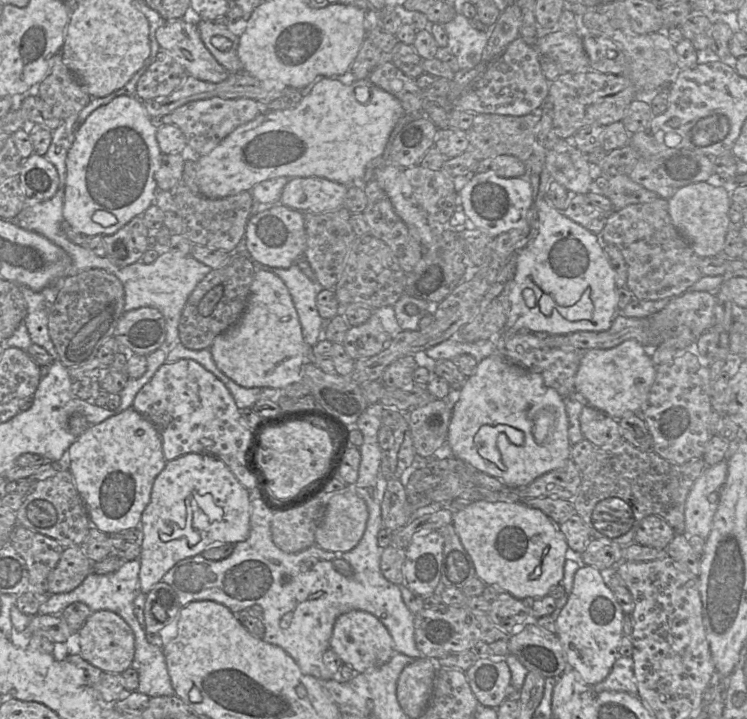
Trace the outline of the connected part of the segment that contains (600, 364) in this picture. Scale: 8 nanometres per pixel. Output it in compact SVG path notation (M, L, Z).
M634 339L608 349L588 349L581 354L574 392L591 407L619 420L625 413L641 414L656 374L649 349Z

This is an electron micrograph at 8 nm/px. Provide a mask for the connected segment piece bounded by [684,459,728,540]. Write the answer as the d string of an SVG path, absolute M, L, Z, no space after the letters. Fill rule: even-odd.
M727 460L708 466L694 482L686 499L685 532L690 536L709 536L713 517L718 508L721 489L727 477Z

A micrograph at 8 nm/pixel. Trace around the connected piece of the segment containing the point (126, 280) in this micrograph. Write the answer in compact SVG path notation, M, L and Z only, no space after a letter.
M165 252L150 264L142 261L128 266L113 267L114 271L108 271L115 275L122 283L125 292L124 310L130 311L141 307L153 307L158 309L166 321L166 339L161 350L169 353L169 345L177 344L179 338L179 322L183 308L200 281L210 273L212 268L196 260L192 256L178 255L173 252Z

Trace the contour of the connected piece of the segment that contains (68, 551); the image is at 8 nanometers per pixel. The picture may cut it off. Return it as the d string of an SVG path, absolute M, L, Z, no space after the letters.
M80 546L65 547L57 566L47 578L48 594L67 593L92 572L92 561Z

